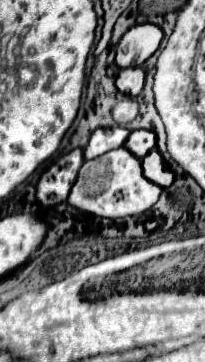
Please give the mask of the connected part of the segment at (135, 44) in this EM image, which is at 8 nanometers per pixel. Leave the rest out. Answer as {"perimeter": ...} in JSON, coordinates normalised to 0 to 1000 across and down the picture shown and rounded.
{"perimeter":[[[688,64],[639,75],[571,124],[571,180],[688,185],[776,135],[785,108],[795,86],[746,64]]]}

